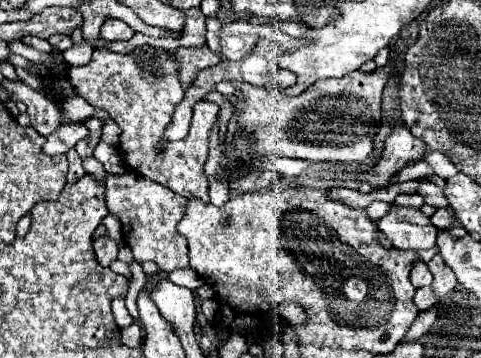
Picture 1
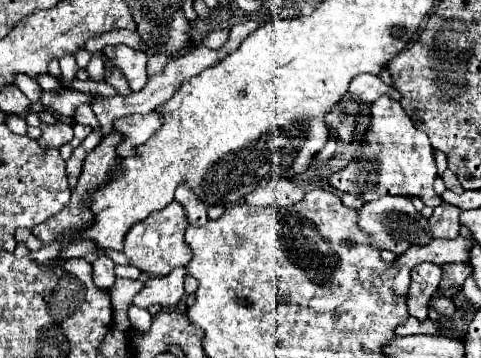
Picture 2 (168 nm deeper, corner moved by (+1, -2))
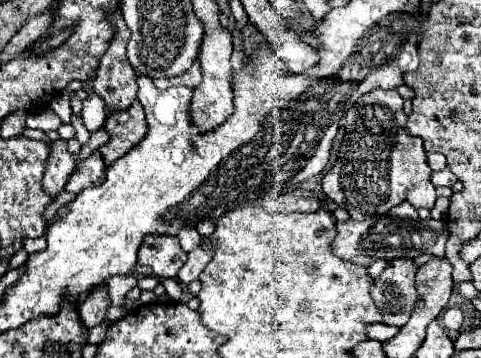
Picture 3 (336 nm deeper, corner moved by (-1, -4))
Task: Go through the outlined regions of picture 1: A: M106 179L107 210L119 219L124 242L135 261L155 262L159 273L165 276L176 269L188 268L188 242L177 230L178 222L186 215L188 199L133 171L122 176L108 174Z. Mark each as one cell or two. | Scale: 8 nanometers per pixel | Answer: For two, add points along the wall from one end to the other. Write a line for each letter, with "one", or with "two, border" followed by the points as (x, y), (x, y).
A: one

